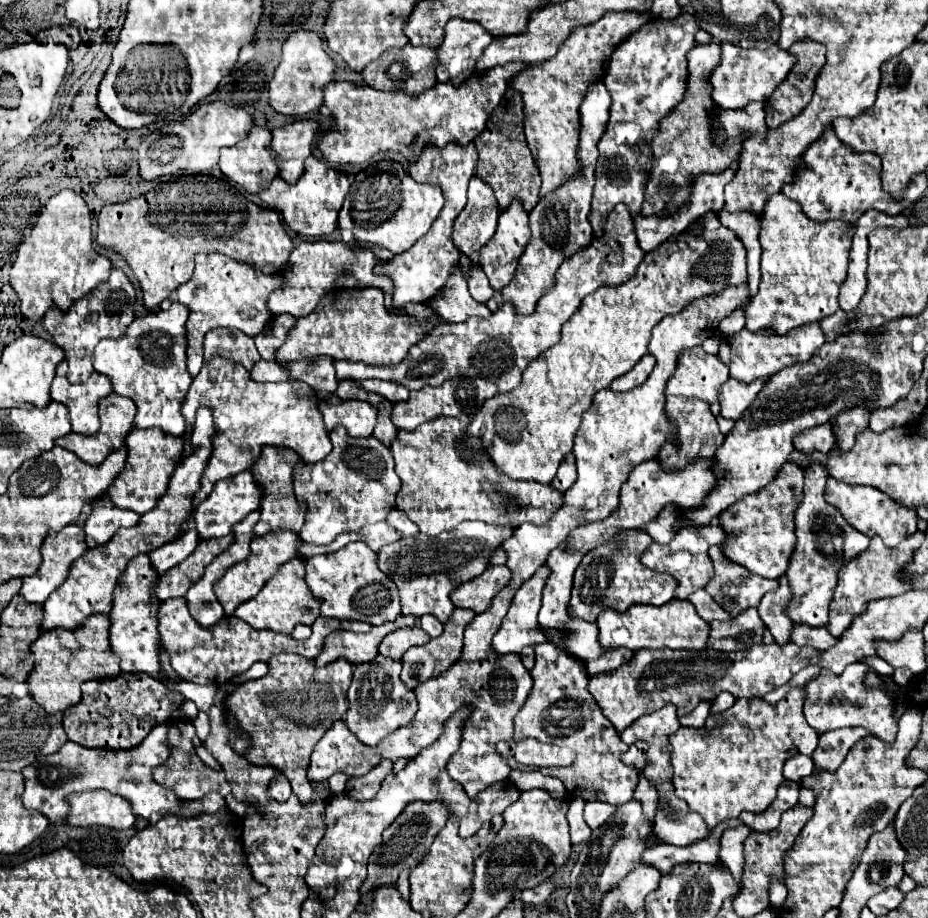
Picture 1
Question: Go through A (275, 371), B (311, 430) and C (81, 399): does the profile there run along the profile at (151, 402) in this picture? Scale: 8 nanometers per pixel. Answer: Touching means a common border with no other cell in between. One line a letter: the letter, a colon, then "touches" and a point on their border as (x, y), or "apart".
A: apart
B: touches (182, 407)
C: touches (108, 377)

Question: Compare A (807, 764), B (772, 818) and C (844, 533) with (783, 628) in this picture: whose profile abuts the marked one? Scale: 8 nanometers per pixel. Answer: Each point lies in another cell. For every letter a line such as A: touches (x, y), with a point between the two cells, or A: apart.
A: apart
B: apart
C: touches (788, 600)

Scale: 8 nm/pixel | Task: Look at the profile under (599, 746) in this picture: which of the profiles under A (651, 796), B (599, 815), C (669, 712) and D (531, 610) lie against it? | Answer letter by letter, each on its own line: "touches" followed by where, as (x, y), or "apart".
A: touches (636, 786)
B: touches (602, 801)
C: touches (622, 741)
D: touches (540, 643)

